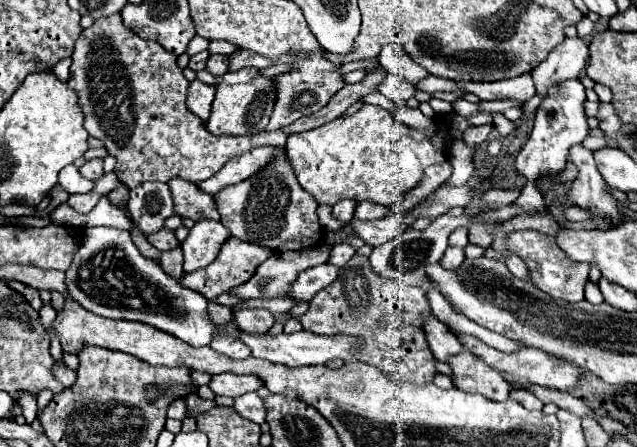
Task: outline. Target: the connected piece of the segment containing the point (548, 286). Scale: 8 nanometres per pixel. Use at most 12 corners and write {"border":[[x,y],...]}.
{"border":[[509,235],[533,285],[555,299],[585,299],[589,267],[569,263],[553,237]]}

